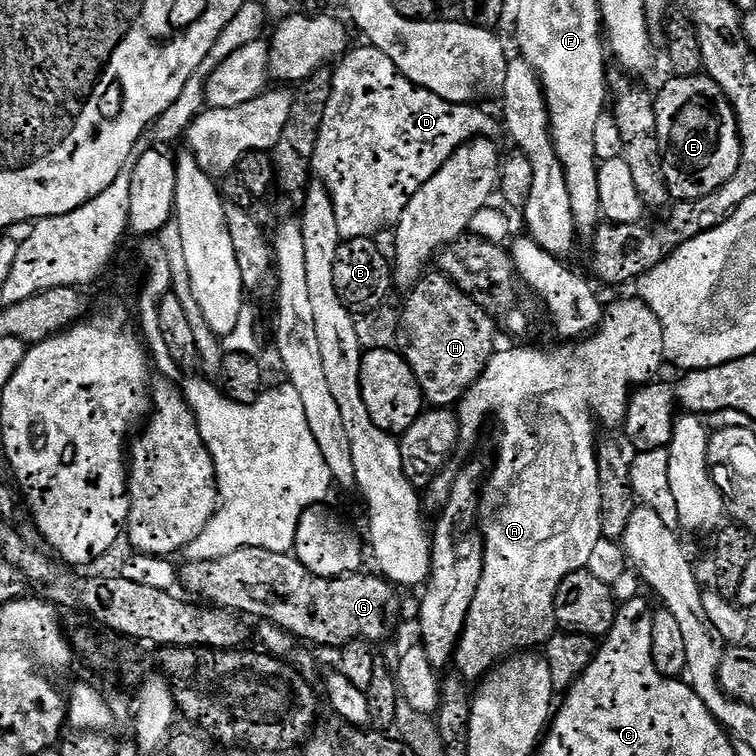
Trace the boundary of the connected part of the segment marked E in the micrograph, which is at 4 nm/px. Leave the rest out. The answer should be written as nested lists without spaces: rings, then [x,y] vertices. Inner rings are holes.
[[[706,74],[692,77],[673,75],[654,96],[656,106],[656,137],[662,154],[662,174],[666,174],[666,186],[673,201],[697,200],[714,190],[718,190],[738,170],[740,161],[740,127],[736,125],[736,115],[732,104],[722,94],[718,82]]]

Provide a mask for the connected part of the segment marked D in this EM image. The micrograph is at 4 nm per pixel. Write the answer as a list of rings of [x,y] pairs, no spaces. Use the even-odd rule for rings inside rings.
[[[371,46],[363,47],[353,47],[335,65],[332,74],[330,98],[326,102],[326,114],[320,123],[320,133],[314,150],[314,158],[312,159],[312,172],[315,179],[323,184],[324,189],[328,191],[330,198],[334,202],[334,219],[338,222],[338,234],[341,241],[362,238],[363,236],[375,237],[376,232],[382,231],[383,228],[391,229],[396,221],[400,219],[402,210],[406,210],[410,198],[414,198],[414,194],[418,194],[420,187],[426,182],[430,182],[430,178],[434,178],[434,174],[438,174],[441,166],[452,157],[461,144],[483,137],[487,133],[484,131],[488,128],[488,116],[480,109],[483,107],[477,106],[475,103],[455,104],[454,102],[446,102],[442,98],[438,98],[438,94],[434,94],[425,88],[419,88],[414,82],[410,82],[405,78],[398,70],[398,66],[394,66],[394,62],[390,62],[390,58],[386,58],[386,54],[382,54],[382,50]]]

